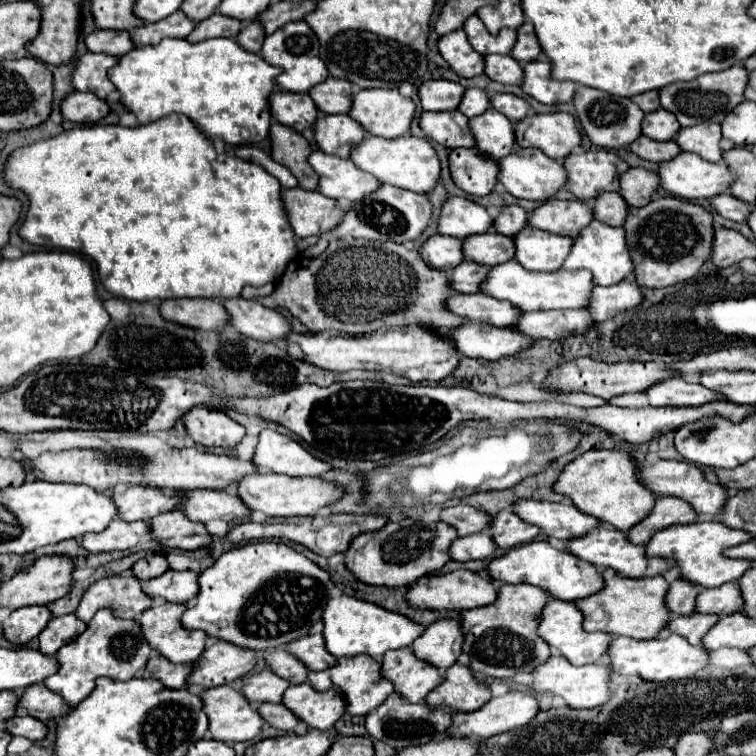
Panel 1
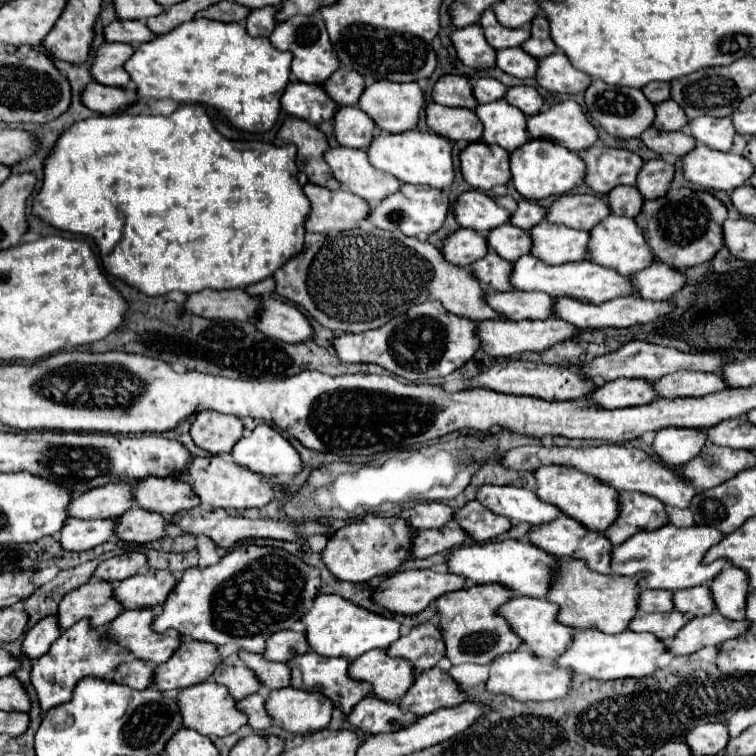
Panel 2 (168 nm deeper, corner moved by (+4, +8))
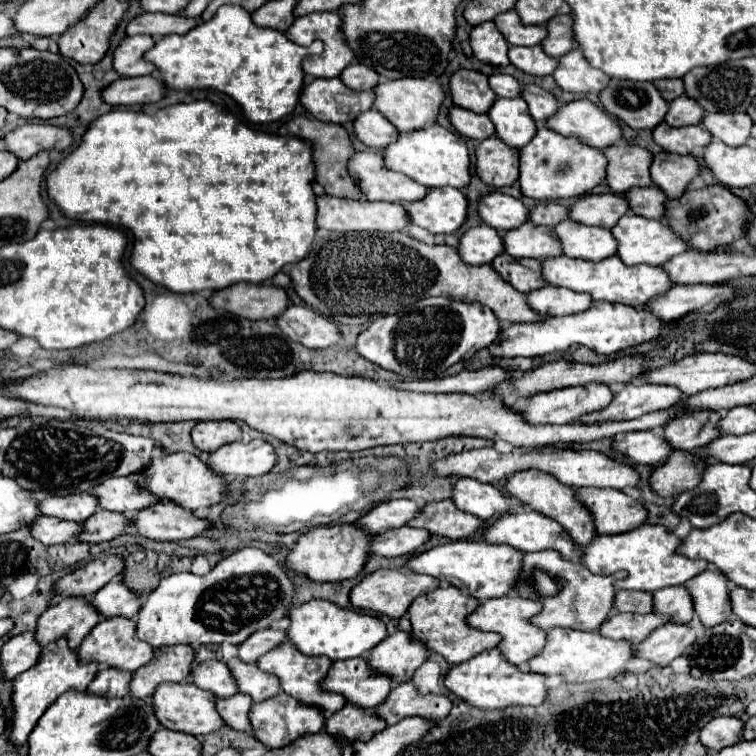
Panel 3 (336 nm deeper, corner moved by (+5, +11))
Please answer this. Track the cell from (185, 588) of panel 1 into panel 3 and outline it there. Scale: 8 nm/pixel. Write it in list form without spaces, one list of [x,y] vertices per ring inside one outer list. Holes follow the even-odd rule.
[[[113,580],[107,586],[103,586],[95,596],[89,598],[89,604],[103,618],[113,618],[113,616],[133,618],[135,612],[139,610],[139,598],[131,596],[131,592],[123,588],[121,580]]]

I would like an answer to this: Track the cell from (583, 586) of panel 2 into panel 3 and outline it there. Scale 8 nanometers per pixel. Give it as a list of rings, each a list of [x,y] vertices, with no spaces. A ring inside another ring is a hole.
[[[543,550],[543,552],[531,552],[523,556],[523,566],[521,572],[515,580],[515,592],[523,598],[531,598],[541,602],[541,612],[537,616],[531,618],[531,622],[541,628],[541,630],[551,630],[551,628],[573,628],[573,630],[585,630],[585,632],[593,632],[597,630],[603,620],[609,618],[611,608],[613,608],[613,600],[615,600],[615,588],[613,582],[621,580],[627,576],[625,571],[619,571],[611,575],[591,574],[587,572],[587,568],[583,568],[583,564],[575,564],[569,560],[563,560],[559,556],[559,552],[555,550]],[[541,570],[545,574],[549,574],[557,586],[557,594],[555,596],[541,596],[537,592],[535,586],[535,578],[533,572]]]

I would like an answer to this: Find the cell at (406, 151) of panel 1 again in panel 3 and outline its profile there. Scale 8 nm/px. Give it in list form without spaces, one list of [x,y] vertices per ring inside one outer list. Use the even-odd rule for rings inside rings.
[[[439,124],[401,134],[395,144],[387,146],[385,160],[387,160],[387,168],[401,172],[419,184],[433,182],[439,186],[465,188],[471,182],[471,172],[469,172],[471,158],[469,158],[469,148],[467,148],[465,140],[459,134],[447,130]]]

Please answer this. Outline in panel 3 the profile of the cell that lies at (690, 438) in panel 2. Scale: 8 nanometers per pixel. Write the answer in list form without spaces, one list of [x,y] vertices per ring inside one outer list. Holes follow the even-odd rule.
[[[647,430],[647,432],[627,432],[621,440],[615,438],[613,450],[635,464],[655,464],[667,460],[671,446],[663,444],[663,438],[659,434]]]

